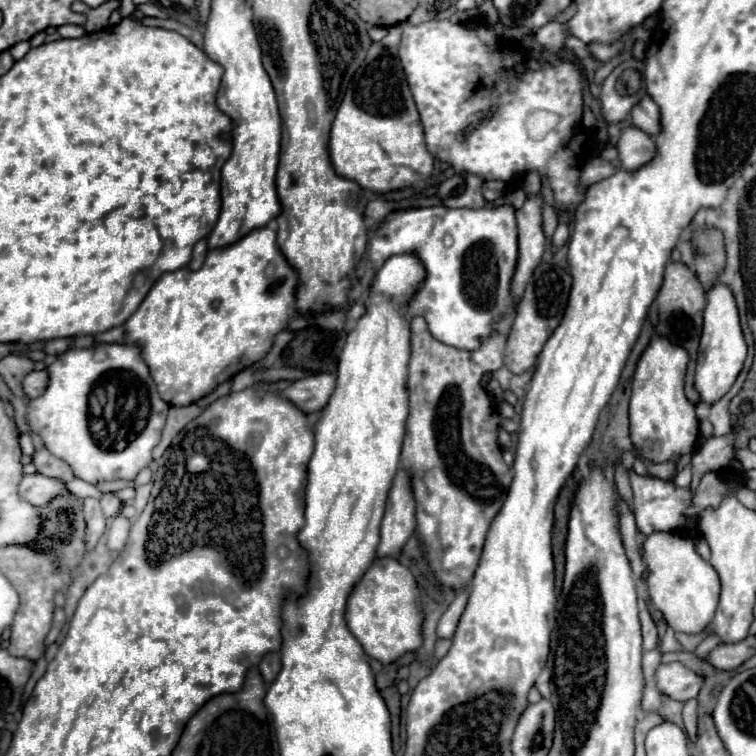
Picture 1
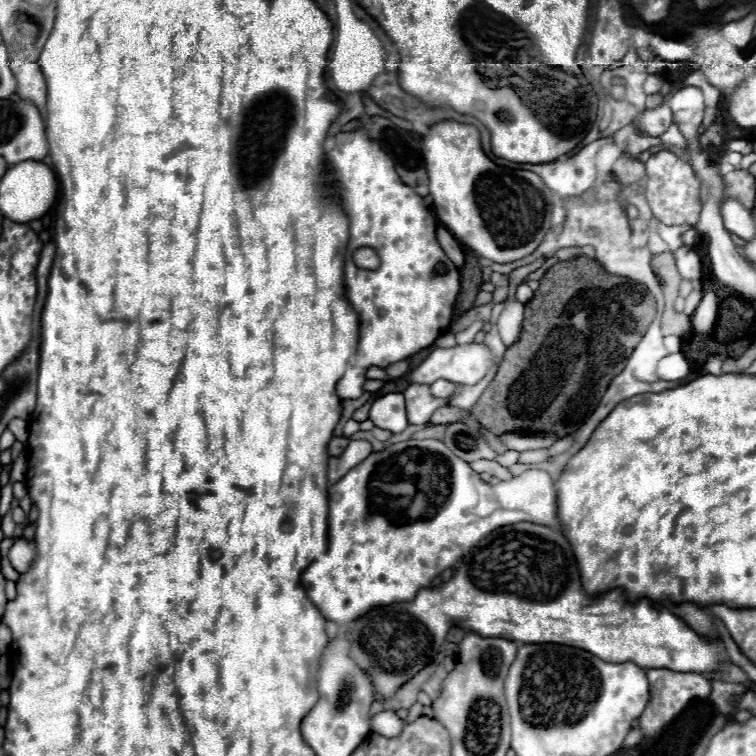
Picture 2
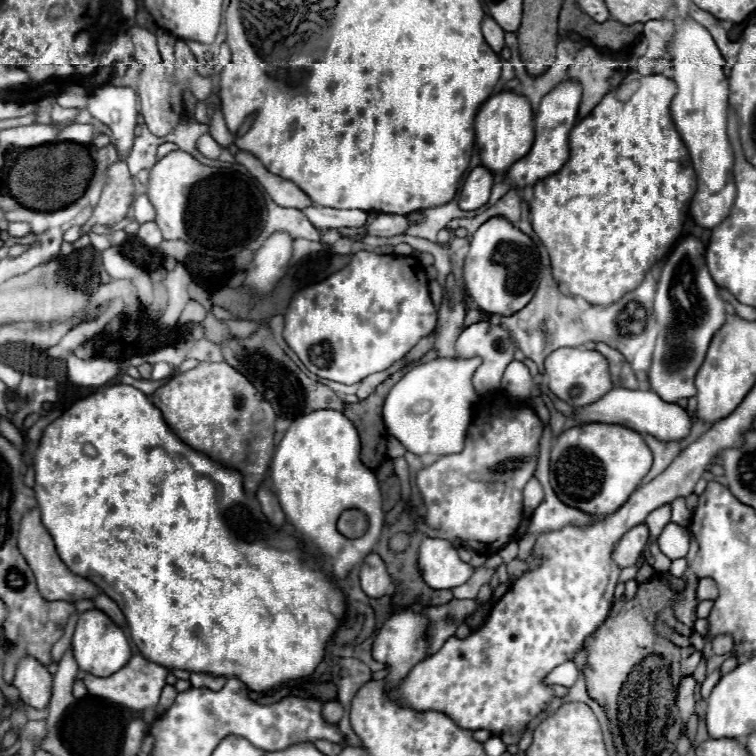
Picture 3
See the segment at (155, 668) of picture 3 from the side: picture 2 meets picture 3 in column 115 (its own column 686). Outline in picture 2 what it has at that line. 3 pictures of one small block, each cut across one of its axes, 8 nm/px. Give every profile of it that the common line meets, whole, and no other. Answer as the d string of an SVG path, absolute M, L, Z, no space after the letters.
M658 668L658 670L646 670L646 676L648 676L648 682L650 682L650 700L648 700L648 708L644 708L644 712L638 718L646 740L652 740L676 714L682 712L682 708L692 698L696 698L696 696L706 698L710 694L710 682L702 674L672 672L672 670L666 670L666 668Z

